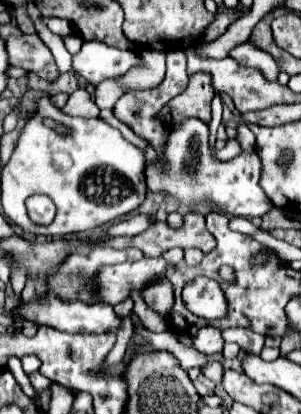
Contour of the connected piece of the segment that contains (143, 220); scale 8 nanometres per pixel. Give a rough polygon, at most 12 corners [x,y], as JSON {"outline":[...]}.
{"outline":[[132,214],[106,226],[108,236],[142,234],[154,218]]}

